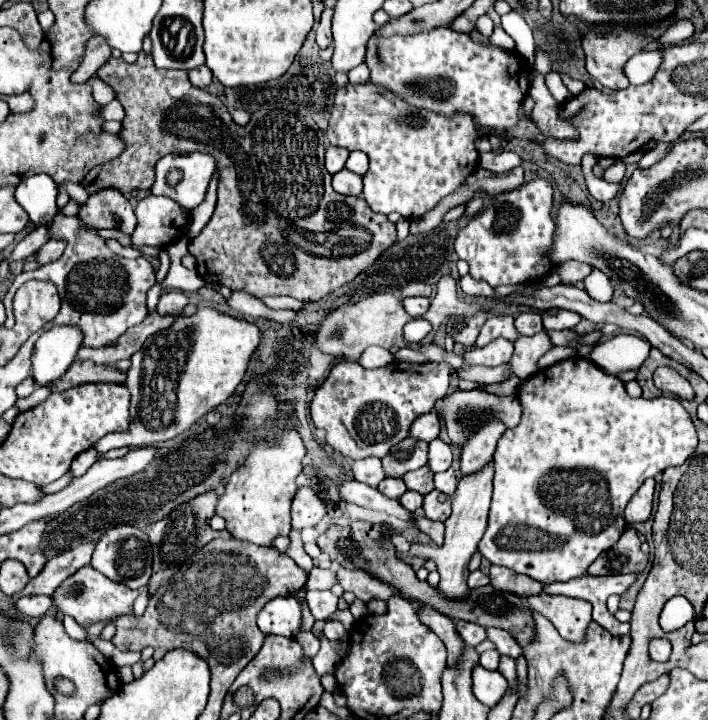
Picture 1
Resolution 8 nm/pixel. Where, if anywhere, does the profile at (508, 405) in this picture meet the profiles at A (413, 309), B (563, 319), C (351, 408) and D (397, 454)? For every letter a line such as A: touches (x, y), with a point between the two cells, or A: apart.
A: apart
B: apart
C: touches (439, 399)
D: apart

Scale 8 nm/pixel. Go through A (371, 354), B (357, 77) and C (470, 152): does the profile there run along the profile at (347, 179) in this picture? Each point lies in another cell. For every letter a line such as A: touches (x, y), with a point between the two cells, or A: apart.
A: apart
B: apart
C: touches (362, 186)

